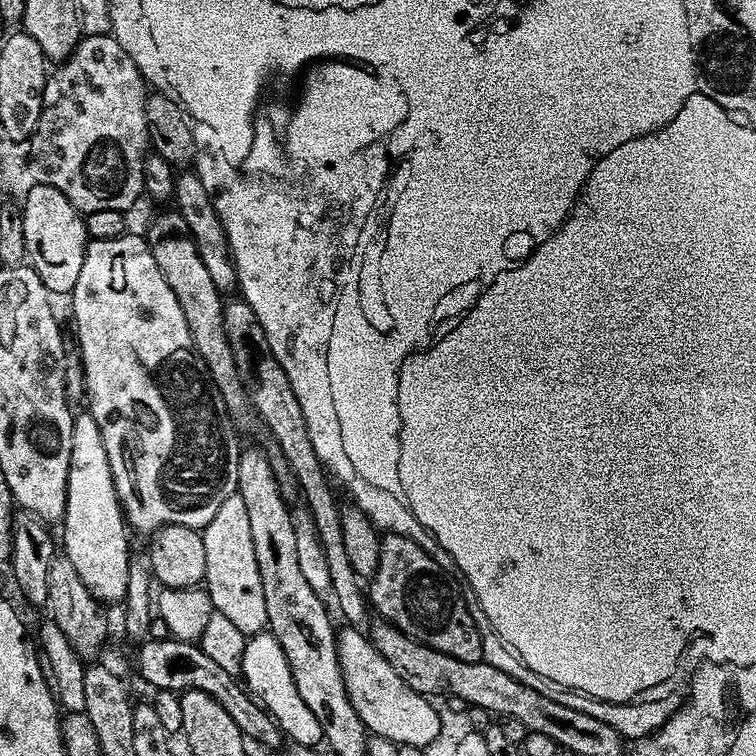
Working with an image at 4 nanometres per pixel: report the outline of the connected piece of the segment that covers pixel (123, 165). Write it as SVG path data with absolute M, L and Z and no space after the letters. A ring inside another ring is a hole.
M84 36L78 42L78 46L68 55L68 59L57 63L51 69L48 81L44 87L44 97L42 98L42 114L38 118L38 126L34 130L30 141L32 147L32 168L36 171L35 179L42 184L49 184L55 190L60 190L62 194L76 207L77 211L87 214L100 210L114 210L127 213L128 208L136 204L139 196L145 195L144 190L144 158L150 148L148 139L148 123L146 122L146 102L150 95L149 85L146 83L146 77L141 72L139 66L122 50L122 46L116 41L115 36Z

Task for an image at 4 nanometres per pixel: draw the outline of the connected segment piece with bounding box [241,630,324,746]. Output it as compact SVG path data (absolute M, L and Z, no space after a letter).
M263 630L247 637L247 644L241 658L241 673L248 692L267 709L269 715L279 724L280 731L293 745L316 746L316 743L319 745L323 741L322 726L318 726L318 718L314 718L310 706L302 702L302 694L298 694L298 686L294 684L294 674L290 674L290 666L286 662L286 654L282 654L282 646L278 646L278 638L274 638L271 631Z

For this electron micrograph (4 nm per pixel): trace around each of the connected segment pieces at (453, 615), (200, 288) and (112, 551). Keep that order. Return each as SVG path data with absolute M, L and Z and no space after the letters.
M385 535L380 540L377 572L372 576L366 588L367 599L379 619L388 621L410 639L438 650L442 654L450 654L450 658L458 658L462 662L483 660L482 638L467 608L461 585L451 576L452 581L444 571L446 571L445 565L438 563L422 545L416 544L405 536Z
M172 211L160 215L150 234L148 233L149 247L154 254L154 260L158 263L158 270L162 270L162 278L166 278L170 290L174 290L174 298L178 298L178 306L186 316L192 347L208 369L212 384L220 396L220 401L224 403L225 412L237 425L248 424L254 420L254 412L249 405L238 370L235 369L234 354L231 352L231 344L227 340L223 326L225 301L222 299L221 291L210 278L210 273L206 270L193 240L184 229L185 224L179 213Z
M81 412L81 416L79 413L72 421L68 493L62 521L62 552L72 563L74 570L78 570L78 576L95 600L99 600L104 606L119 605L127 594L130 529L124 518L124 510L120 507L98 422L94 422L91 412Z

